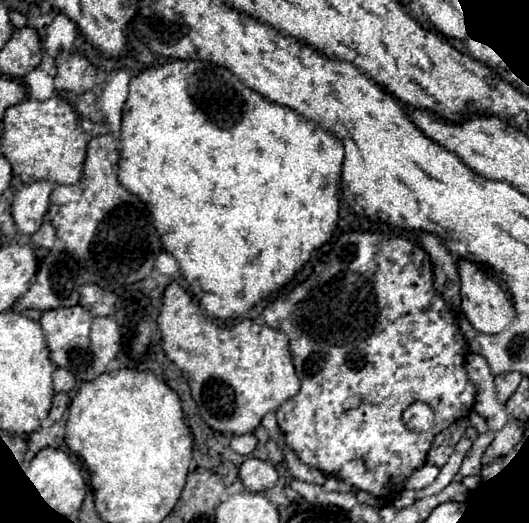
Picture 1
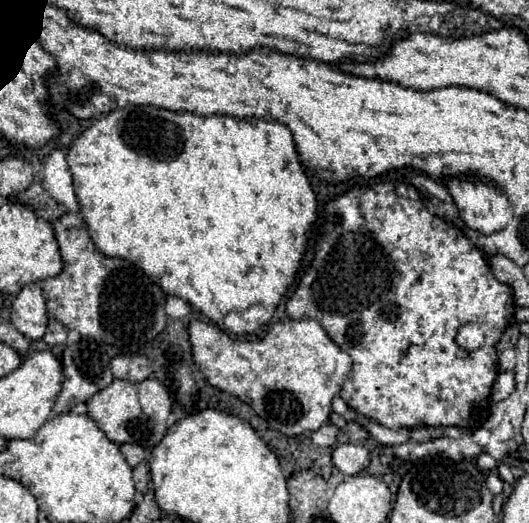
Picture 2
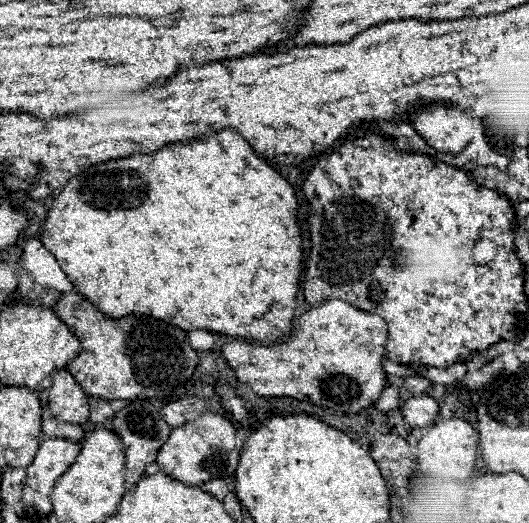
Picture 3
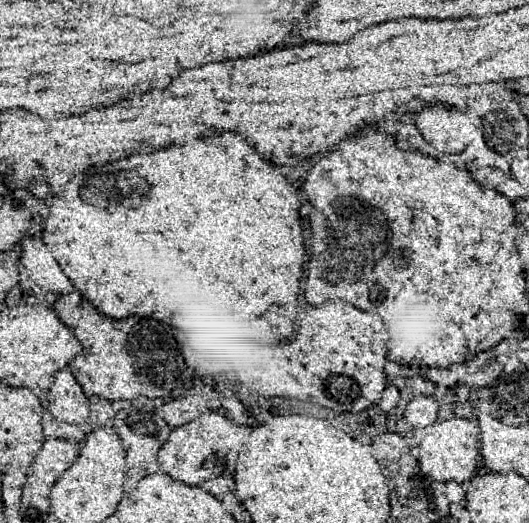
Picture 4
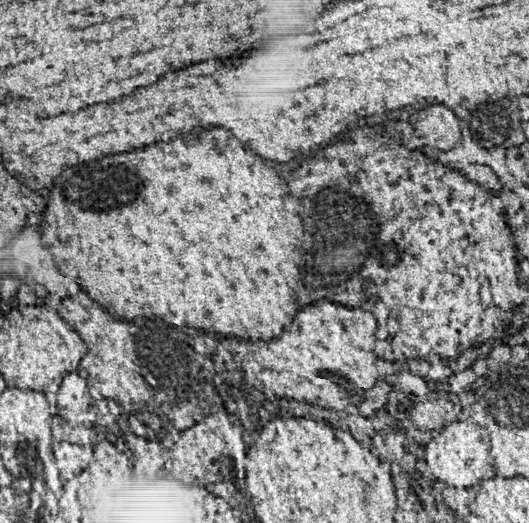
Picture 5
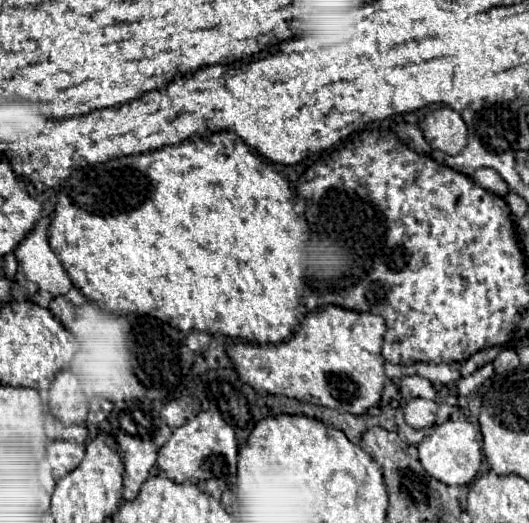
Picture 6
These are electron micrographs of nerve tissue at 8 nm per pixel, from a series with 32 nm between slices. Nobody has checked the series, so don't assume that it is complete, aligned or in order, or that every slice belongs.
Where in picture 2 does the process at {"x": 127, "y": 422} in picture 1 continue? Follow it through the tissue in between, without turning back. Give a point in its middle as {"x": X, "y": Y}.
{"x": 212, "y": 470}

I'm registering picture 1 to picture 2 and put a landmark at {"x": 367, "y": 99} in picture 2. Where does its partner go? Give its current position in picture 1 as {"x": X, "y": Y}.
{"x": 427, "y": 158}

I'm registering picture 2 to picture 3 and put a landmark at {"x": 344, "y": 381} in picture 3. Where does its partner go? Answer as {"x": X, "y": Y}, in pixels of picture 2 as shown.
{"x": 292, "y": 402}

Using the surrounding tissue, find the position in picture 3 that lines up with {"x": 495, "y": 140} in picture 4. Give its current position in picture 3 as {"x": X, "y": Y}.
{"x": 495, "y": 140}

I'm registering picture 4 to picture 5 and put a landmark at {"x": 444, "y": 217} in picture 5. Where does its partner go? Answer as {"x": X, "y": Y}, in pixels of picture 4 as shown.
{"x": 452, "y": 220}

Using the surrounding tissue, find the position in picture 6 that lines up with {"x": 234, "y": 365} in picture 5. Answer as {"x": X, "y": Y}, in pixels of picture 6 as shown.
{"x": 226, "y": 362}

